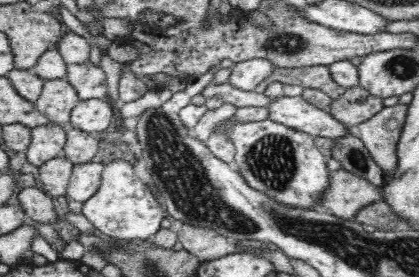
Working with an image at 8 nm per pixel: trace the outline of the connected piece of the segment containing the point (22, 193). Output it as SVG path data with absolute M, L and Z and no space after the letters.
M26 187L18 190L16 195L18 196L19 204L32 220L50 226L60 221L54 209L52 198L40 188Z

